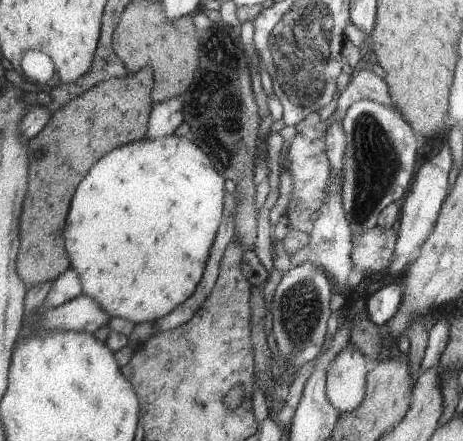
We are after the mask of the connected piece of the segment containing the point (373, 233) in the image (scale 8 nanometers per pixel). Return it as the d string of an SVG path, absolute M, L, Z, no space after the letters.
M375 224L364 232L351 235L350 258L352 269L370 275L373 271L386 269L395 253L396 232Z

